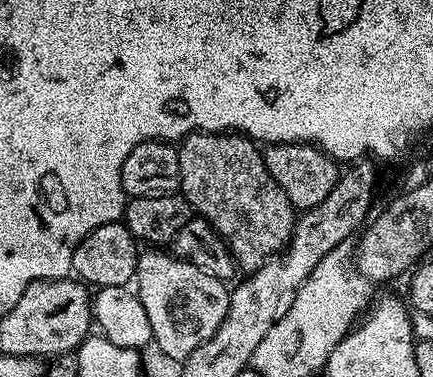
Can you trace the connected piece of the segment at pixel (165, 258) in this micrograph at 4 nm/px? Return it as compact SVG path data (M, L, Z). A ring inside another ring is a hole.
M144 250L137 258L133 281L135 292L149 317L154 344L157 345L161 342L161 333L205 333L205 341L213 337L219 327L217 323L213 323L215 315L210 310L200 316L197 315L201 304L212 303L215 299L215 295L208 287L214 280L213 275L203 270L196 262L187 261L187 264L183 265L175 258L159 252L162 250L147 250L149 251ZM165 281L169 281L169 285L173 285L173 281L177 281L177 285L181 285L181 293L173 293L173 289L169 289L169 285L165 285ZM185 289L196 289L196 291L185 293ZM161 297L165 297L165 301L177 301L177 306L173 306L173 309L185 309L185 313L177 313L177 321L169 321L169 325L165 325L165 317L161 317L161 325L157 325L157 313L153 313L153 305L161 305ZM181 301L186 301L188 305L180 306ZM189 317L194 317L193 321L189 321Z

